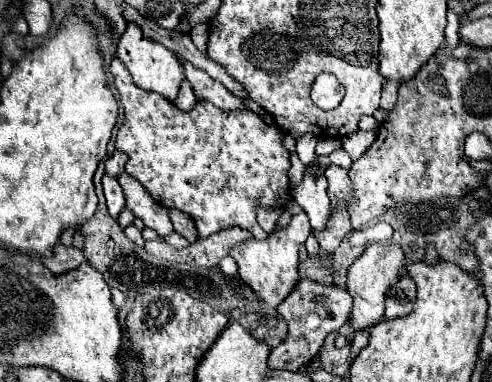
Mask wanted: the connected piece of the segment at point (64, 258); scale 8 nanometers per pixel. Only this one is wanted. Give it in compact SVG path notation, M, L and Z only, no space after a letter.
M57 244L57 252L53 254L53 258L43 260L43 264L53 272L53 274L65 274L71 272L73 268L79 268L79 264L83 264L87 258L83 254L83 250L79 248L67 248L63 244Z

